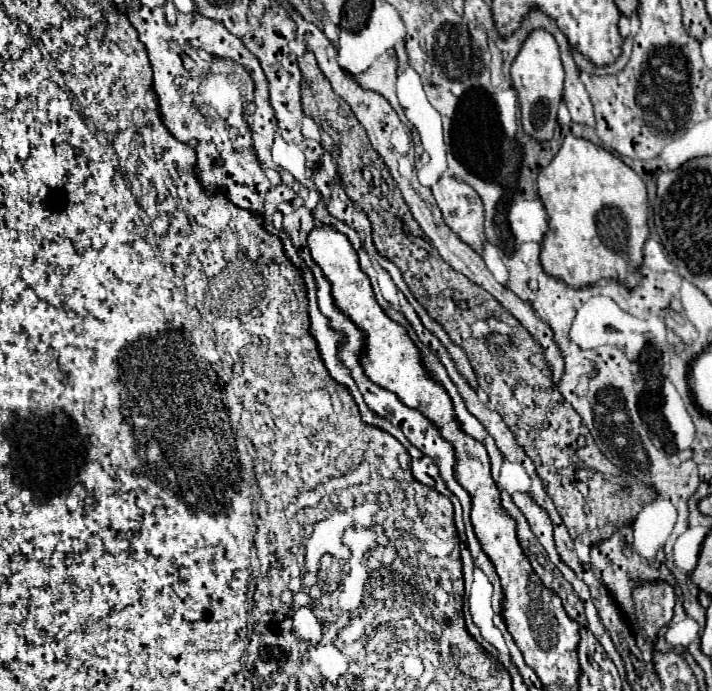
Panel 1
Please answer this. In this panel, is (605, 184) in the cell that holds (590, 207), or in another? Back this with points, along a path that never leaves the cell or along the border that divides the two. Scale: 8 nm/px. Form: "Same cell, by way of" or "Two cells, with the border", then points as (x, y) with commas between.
Same cell, by way of (600, 194)

